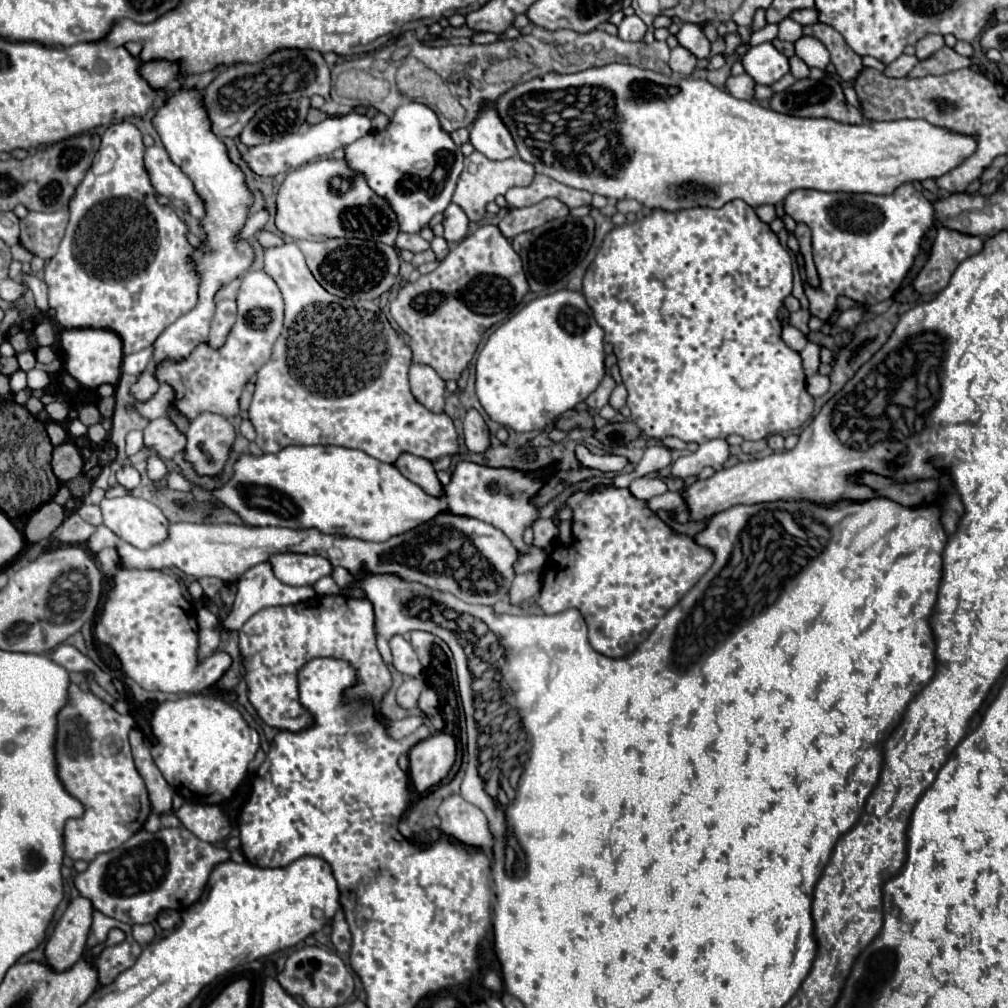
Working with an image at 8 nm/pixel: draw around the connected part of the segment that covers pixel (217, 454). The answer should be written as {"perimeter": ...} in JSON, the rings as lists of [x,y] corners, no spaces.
{"perimeter":[[[203,412],[191,422],[187,436],[185,458],[195,466],[195,470],[211,476],[221,474],[235,440],[235,430],[229,420],[221,414]]]}

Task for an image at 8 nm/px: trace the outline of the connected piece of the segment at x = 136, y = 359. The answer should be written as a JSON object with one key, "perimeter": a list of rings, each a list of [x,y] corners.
{"perimeter":[[[145,348],[141,352],[135,352],[135,354],[129,354],[123,358],[123,372],[125,374],[141,374],[145,370],[145,366],[149,364],[151,360],[151,354],[153,354],[153,348]]]}

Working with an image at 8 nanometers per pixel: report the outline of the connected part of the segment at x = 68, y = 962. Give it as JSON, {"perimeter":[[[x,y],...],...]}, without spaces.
{"perimeter":[[[77,896],[67,906],[45,946],[47,964],[51,964],[55,970],[67,970],[83,956],[93,910],[93,904],[83,896]]]}

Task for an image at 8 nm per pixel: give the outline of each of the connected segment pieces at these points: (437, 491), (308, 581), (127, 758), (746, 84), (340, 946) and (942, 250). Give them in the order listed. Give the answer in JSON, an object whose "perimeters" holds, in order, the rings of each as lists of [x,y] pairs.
{"perimeters":[[[[403,454],[399,460],[397,460],[397,470],[409,478],[411,482],[415,482],[417,486],[421,486],[425,490],[425,494],[429,496],[435,496],[435,498],[441,498],[445,496],[445,490],[443,490],[443,484],[439,482],[437,478],[437,472],[433,468],[433,464],[425,458],[419,458],[419,456],[413,456],[413,454]]],[[[275,554],[269,562],[273,564],[275,576],[287,586],[313,586],[333,570],[331,562],[317,554]]],[[[71,684],[69,704],[59,712],[55,744],[59,778],[67,792],[85,806],[85,814],[81,818],[67,820],[65,824],[65,854],[71,860],[91,862],[97,854],[115,850],[141,830],[151,814],[145,782],[133,764],[129,748],[129,730],[133,726],[135,720],[129,714],[117,714],[93,692],[83,692],[77,684]]],[[[741,74],[741,76],[729,76],[727,78],[727,92],[735,98],[741,98],[741,100],[755,100],[753,96],[753,88],[755,88],[755,82],[753,78],[749,78],[749,74]]],[[[339,910],[335,916],[333,916],[333,922],[331,922],[331,942],[335,944],[337,952],[343,954],[343,952],[349,952],[351,948],[351,932],[349,932],[349,926],[345,922],[345,916],[343,916],[343,910]]],[[[937,230],[937,238],[931,248],[931,256],[919,276],[913,282],[913,288],[919,294],[937,294],[941,292],[953,274],[953,270],[967,258],[983,250],[983,238],[967,236],[955,230]]]]}

